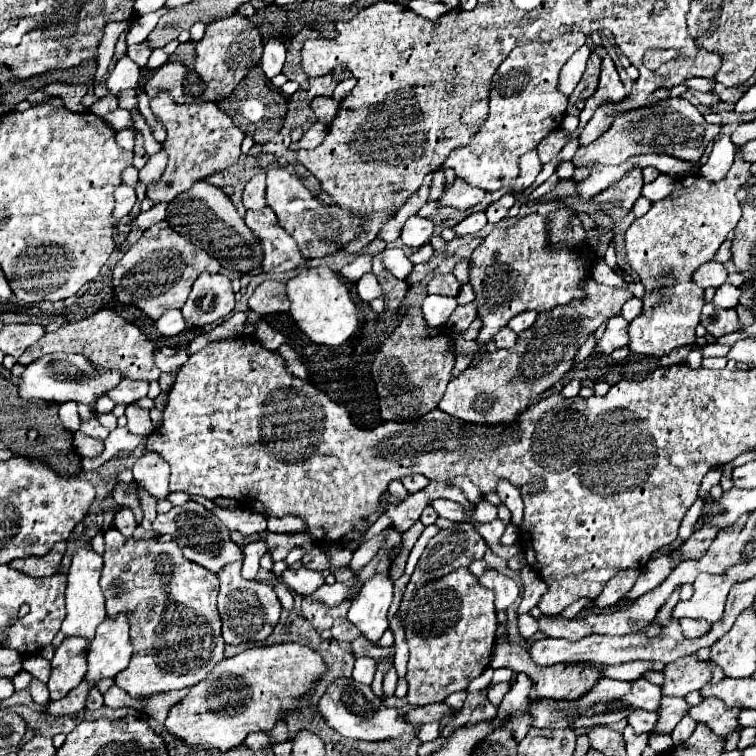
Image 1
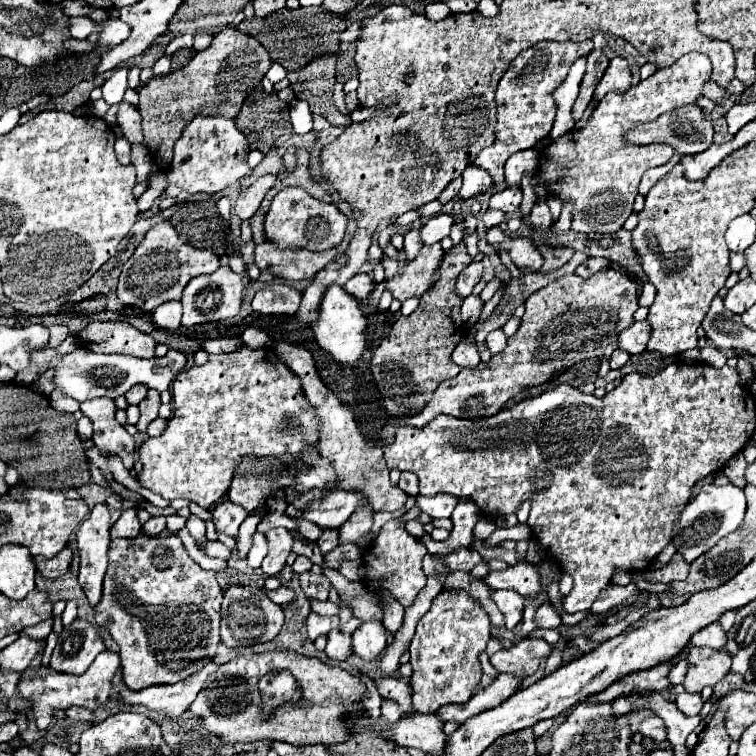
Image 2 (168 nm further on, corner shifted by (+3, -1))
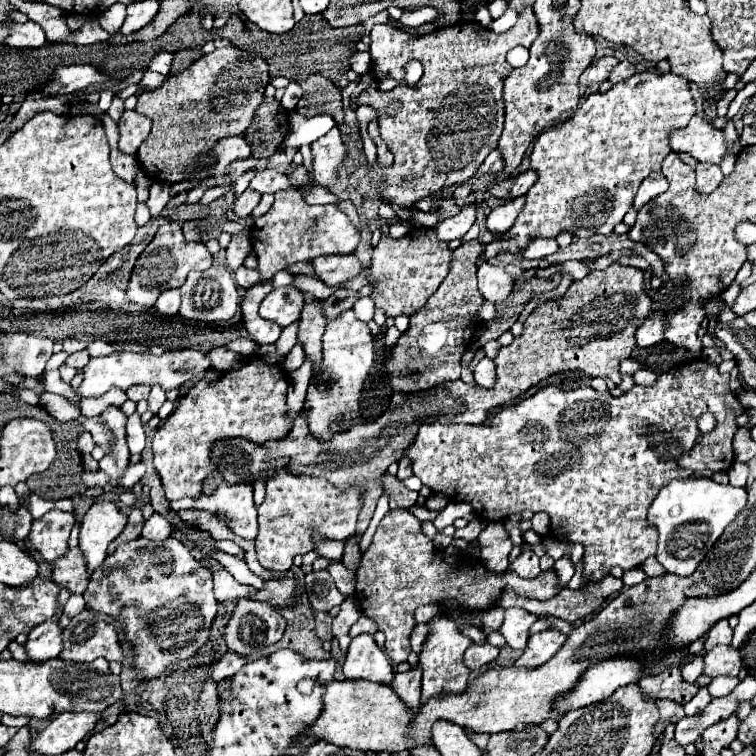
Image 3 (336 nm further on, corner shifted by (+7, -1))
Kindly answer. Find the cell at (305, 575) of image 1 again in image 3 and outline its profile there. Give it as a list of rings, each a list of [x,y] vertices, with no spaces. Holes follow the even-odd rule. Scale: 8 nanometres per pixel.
[[[326,570],[306,574],[306,592],[314,610],[330,612],[334,606],[344,602],[344,594],[336,588],[332,576]]]

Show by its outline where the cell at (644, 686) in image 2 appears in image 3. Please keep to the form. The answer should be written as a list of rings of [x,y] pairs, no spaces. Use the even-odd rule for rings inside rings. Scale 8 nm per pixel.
[[[670,668],[662,674],[656,674],[656,676],[646,676],[646,678],[640,678],[638,680],[644,696],[652,696],[656,700],[660,698],[670,698],[670,700],[676,700],[678,704],[686,704],[692,700],[692,696],[696,696],[698,692],[698,684],[696,682],[686,682],[680,674],[680,668]]]

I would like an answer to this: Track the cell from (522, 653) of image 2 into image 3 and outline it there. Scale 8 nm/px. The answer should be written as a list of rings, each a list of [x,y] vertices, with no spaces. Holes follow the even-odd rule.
[[[470,644],[470,648],[464,654],[464,664],[470,670],[478,670],[480,666],[486,666],[498,656],[498,648],[492,644]]]

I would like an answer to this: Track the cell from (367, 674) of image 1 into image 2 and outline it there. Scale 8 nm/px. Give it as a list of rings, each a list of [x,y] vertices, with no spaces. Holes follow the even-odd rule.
[[[360,674],[360,680],[362,680],[362,684],[366,684],[366,696],[362,698],[362,704],[368,708],[370,716],[377,720],[381,716],[382,696],[380,696],[378,688],[374,688],[372,678],[368,678],[366,674]]]

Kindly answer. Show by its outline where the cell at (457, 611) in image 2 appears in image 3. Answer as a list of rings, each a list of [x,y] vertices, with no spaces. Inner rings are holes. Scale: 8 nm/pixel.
[[[436,616],[430,620],[430,634],[424,642],[424,650],[420,654],[418,666],[424,672],[422,678],[422,702],[426,702],[432,696],[442,696],[442,694],[460,694],[468,686],[468,676],[470,670],[464,664],[464,652],[472,644],[470,638],[460,634],[458,626],[454,620],[448,620],[444,616]]]

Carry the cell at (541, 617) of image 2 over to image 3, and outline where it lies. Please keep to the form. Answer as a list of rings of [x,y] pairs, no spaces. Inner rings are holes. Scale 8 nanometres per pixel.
[[[564,554],[560,560],[556,560],[554,570],[556,570],[558,578],[560,578],[560,584],[562,584],[562,586],[566,586],[566,584],[570,582],[572,574],[574,574],[574,564],[572,564],[572,560],[570,560],[570,558],[566,558],[566,554]]]

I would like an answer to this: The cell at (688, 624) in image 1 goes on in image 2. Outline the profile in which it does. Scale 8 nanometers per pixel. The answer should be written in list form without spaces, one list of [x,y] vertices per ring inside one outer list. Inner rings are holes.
[[[718,622],[708,624],[706,628],[702,628],[690,638],[690,646],[706,646],[706,648],[720,650],[724,648],[724,644],[726,644],[726,632],[720,628]]]

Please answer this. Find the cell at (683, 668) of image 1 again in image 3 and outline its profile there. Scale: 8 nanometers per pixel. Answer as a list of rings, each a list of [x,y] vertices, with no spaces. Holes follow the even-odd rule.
[[[716,646],[714,650],[704,654],[706,666],[704,666],[704,674],[708,676],[738,676],[740,668],[742,668],[742,658],[738,654],[738,650],[734,650],[732,646]]]

